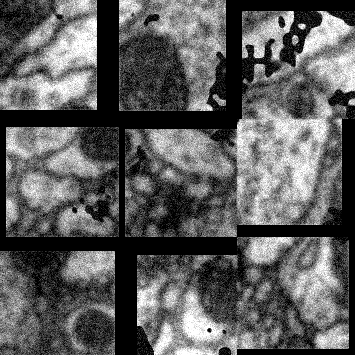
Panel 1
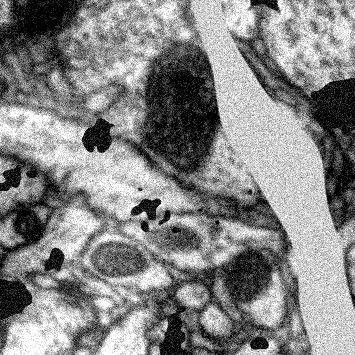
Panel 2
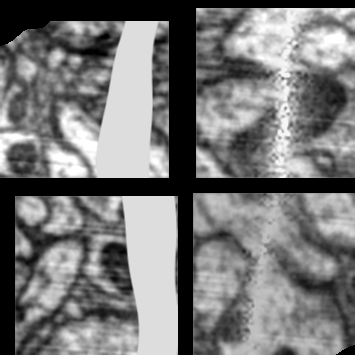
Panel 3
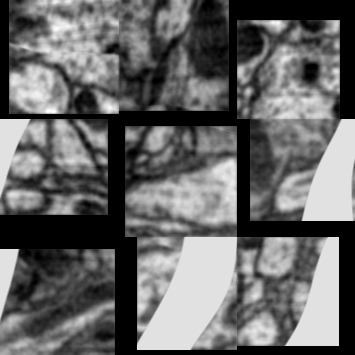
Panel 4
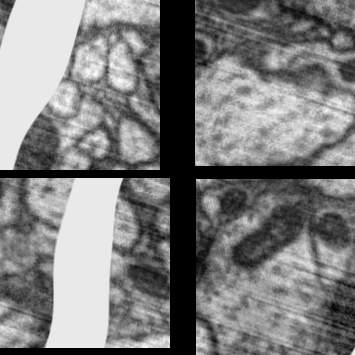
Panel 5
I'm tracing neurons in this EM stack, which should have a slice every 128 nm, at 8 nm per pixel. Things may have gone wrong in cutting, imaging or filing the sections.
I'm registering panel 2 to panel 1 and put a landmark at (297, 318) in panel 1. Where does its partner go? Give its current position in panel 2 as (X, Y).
(263, 214)

